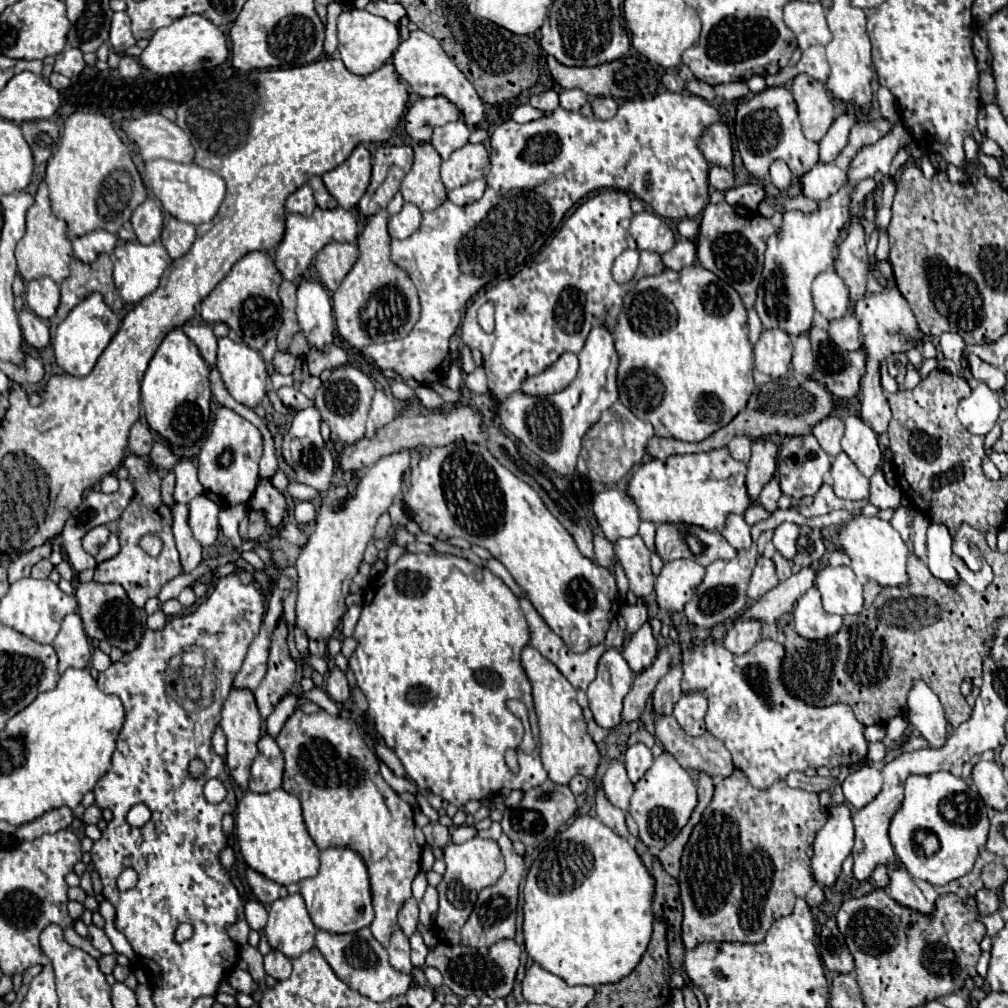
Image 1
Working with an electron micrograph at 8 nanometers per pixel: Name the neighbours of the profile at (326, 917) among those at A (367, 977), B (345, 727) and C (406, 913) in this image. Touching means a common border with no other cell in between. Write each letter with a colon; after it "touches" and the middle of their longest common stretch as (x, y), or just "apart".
A: touches (342, 933)
B: touches (367, 871)
C: apart

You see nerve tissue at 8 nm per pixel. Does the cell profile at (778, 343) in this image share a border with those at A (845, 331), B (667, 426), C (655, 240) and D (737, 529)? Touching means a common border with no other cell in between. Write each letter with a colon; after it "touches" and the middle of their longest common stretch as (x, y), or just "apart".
A: apart
B: touches (753, 359)
C: apart
D: apart

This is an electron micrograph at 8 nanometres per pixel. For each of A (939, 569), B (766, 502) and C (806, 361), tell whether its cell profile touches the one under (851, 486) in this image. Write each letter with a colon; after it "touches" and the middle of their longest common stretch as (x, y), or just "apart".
A: apart
B: apart
C: apart

